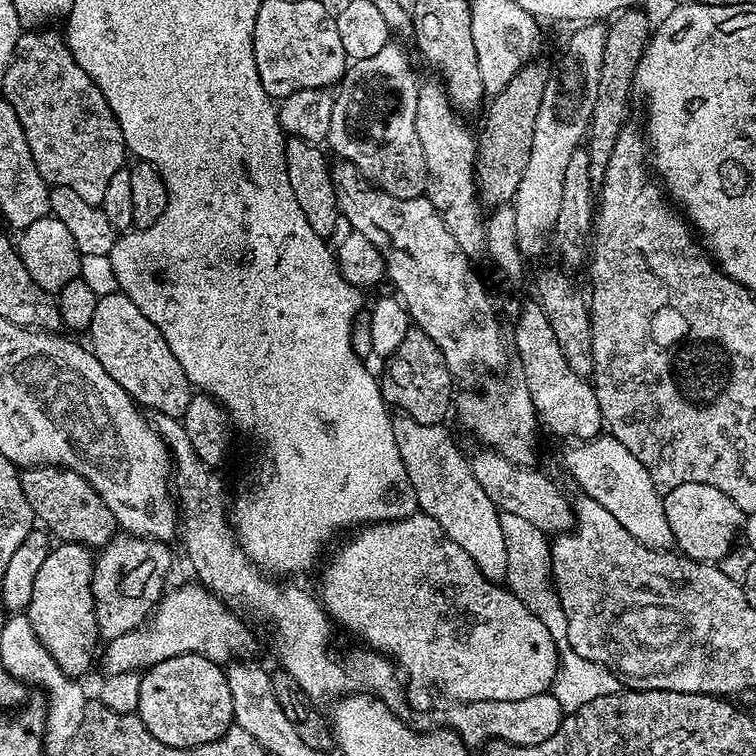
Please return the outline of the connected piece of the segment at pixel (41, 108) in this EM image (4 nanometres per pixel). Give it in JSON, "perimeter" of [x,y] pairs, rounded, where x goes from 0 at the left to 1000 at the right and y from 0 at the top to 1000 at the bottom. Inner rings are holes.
{"perimeter":[[[63,40],[28,41],[26,49],[21,56],[21,65],[16,71],[16,79],[11,85],[8,98],[3,103],[3,111],[5,111],[3,127],[4,131],[13,135],[13,140],[19,140],[19,151],[24,151],[24,161],[29,161],[29,172],[34,172],[34,188],[40,188],[40,204],[45,204],[45,220],[50,220],[50,230],[56,230],[58,239],[65,246],[93,246],[93,251],[98,251],[98,257],[106,258],[111,266],[131,271],[135,267],[135,262],[140,258],[140,245],[146,241],[147,231],[153,230],[167,217],[167,213],[164,213],[167,192],[161,183],[161,172],[156,167],[156,161],[151,156],[140,130],[135,124],[135,119],[108,93],[108,87],[103,87],[103,82],[95,74],[93,65],[90,65],[86,49],[81,44],[78,48],[74,42],[58,41]]]}

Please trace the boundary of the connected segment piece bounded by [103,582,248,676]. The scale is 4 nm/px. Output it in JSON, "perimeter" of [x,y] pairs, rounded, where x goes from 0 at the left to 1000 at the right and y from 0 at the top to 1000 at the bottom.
{"perimeter":[[[254,770],[243,772],[239,778],[218,782],[213,788],[210,799],[206,800],[193,828],[183,829],[175,836],[161,839],[156,844],[142,848],[143,858],[138,862],[138,889],[149,894],[157,889],[177,889],[181,886],[194,886],[202,878],[214,876],[226,868],[239,868],[243,862],[255,862],[263,868],[271,868],[287,876],[300,874],[303,870],[312,870],[316,862],[323,862],[328,857],[328,831],[300,804],[291,788],[275,782],[269,772]]]}

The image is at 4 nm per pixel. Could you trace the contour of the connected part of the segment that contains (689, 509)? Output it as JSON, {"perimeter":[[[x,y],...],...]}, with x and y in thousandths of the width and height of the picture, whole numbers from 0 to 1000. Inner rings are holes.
{"perimeter":[[[903,640],[882,647],[878,679],[889,692],[897,722],[899,717],[898,729],[909,739],[925,743],[950,743],[962,730],[968,729],[987,687],[985,679],[971,669],[971,664],[966,664],[955,648],[944,648],[944,643],[938,640]]]}

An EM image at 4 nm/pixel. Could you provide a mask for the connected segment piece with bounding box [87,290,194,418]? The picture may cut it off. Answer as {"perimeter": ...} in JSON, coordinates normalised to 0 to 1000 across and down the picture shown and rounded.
{"perimeter":[[[155,384],[131,393],[124,405],[124,426],[115,443],[122,444],[119,463],[130,479],[135,479],[135,489],[140,489],[187,541],[201,548],[242,552],[257,522],[255,509],[249,507],[235,474],[230,474],[230,463],[225,463],[209,431],[204,431],[169,392]]]}

